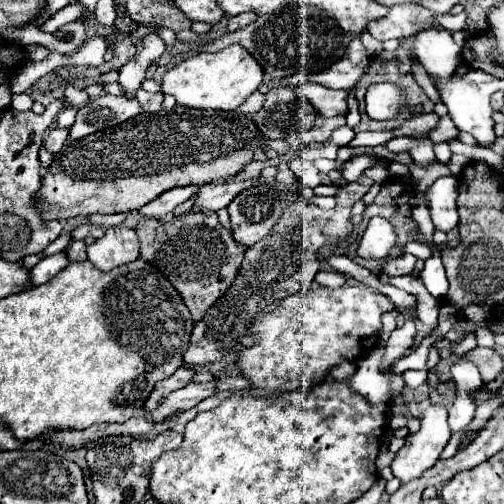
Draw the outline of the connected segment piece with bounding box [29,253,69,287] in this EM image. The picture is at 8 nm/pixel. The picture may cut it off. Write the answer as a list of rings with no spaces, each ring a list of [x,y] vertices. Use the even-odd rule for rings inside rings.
[[[57,253],[57,255],[51,255],[51,257],[41,259],[33,269],[29,269],[29,285],[31,285],[31,287],[37,287],[37,285],[47,283],[47,281],[49,281],[51,277],[55,277],[67,263],[69,263],[69,259],[67,259],[67,255],[63,255],[63,253]]]

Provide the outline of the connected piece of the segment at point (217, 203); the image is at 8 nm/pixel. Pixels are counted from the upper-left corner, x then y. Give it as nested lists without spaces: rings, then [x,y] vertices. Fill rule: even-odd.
[[[251,179],[251,181],[233,181],[233,183],[209,183],[209,185],[201,185],[199,191],[195,193],[195,205],[193,209],[201,209],[201,211],[219,211],[223,207],[227,207],[237,193],[241,193],[243,189],[251,187],[251,185],[259,185],[263,183],[261,179]]]

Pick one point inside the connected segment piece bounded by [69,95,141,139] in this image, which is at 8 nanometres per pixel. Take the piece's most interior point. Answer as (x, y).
(106, 111)

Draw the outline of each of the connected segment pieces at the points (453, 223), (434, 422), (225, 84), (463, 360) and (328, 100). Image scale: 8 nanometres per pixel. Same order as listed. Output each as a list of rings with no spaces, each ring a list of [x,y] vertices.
[[[441,177],[437,179],[427,191],[425,191],[425,201],[427,209],[431,213],[433,225],[441,231],[451,231],[457,227],[459,215],[457,215],[457,179],[455,177]]]
[[[433,405],[425,409],[421,415],[421,429],[413,435],[407,435],[405,447],[391,463],[393,475],[401,483],[419,479],[427,467],[435,465],[449,437],[451,431],[447,425],[447,409],[443,405]]]
[[[229,45],[217,53],[199,53],[169,69],[163,75],[161,91],[177,99],[179,105],[197,109],[237,109],[263,81],[263,69],[241,45]]]
[[[459,355],[457,361],[451,367],[451,375],[455,377],[455,381],[459,381],[461,389],[475,389],[475,385],[481,385],[481,375],[475,363],[471,363],[467,359],[467,355]]]
[[[305,83],[297,87],[297,95],[301,101],[315,105],[315,109],[325,115],[325,117],[333,117],[333,115],[347,115],[349,105],[347,105],[347,97],[349,91],[341,89],[329,89],[323,87],[319,83]]]

